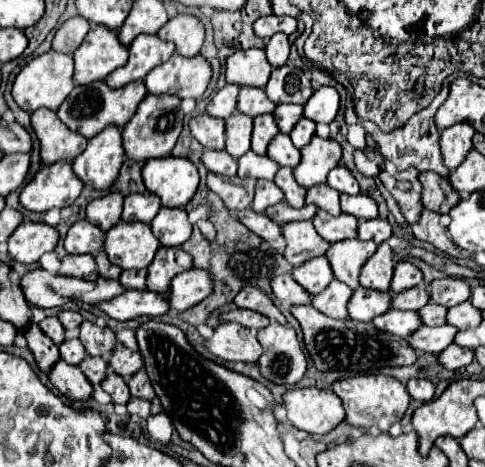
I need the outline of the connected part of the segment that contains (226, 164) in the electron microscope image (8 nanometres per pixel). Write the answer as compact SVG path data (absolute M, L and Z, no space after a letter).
M204 150L202 162L214 174L220 174L226 178L236 176L236 158L228 156L226 150Z

